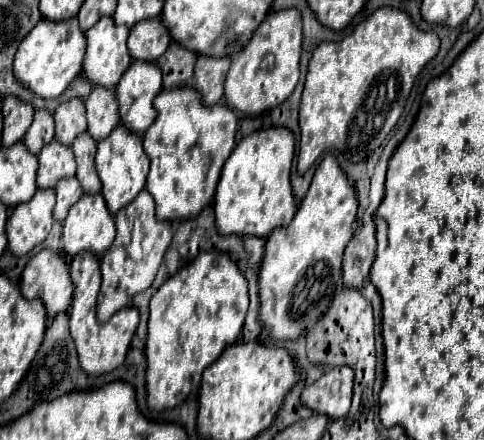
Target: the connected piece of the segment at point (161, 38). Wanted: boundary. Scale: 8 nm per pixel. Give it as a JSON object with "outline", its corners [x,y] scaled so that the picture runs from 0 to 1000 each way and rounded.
{"outline":[[[316,43],[316,48],[291,48],[279,61],[271,61],[262,107],[279,139],[316,143],[333,130],[333,120],[341,120],[349,98],[353,84],[345,66],[329,43]]]}

